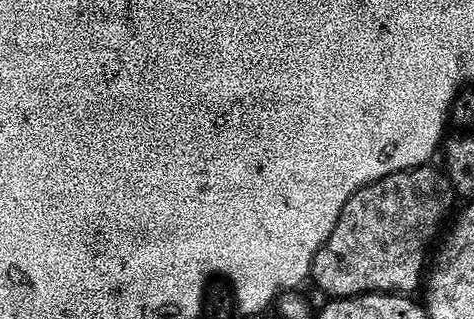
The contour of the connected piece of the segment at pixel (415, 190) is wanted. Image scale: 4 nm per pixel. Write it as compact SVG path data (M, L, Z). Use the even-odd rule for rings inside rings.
M427 160L399 170L394 169L392 172L383 172L382 175L374 175L370 185L353 195L350 203L346 203L330 239L318 251L320 261L314 259L312 264L311 280L320 277L315 288L318 290L324 285L320 290L321 294L332 289L328 295L332 299L336 299L339 293L350 293L353 297L358 297L356 289L362 289L365 293L379 293L376 285L384 285L381 293L412 295L419 285L421 288L426 277L424 264L428 261L428 248L436 237L436 229L443 227L444 220L452 209L452 201L454 202L454 190L447 172L433 167L431 161Z

